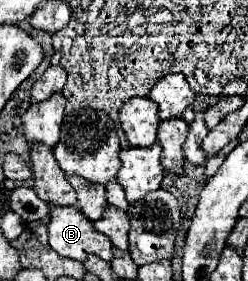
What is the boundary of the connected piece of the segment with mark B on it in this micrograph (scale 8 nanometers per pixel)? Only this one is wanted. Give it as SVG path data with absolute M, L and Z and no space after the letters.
M51 207L49 245L61 255L85 263L87 255L97 255L103 261L113 259L109 237L99 233L93 223L77 207Z

